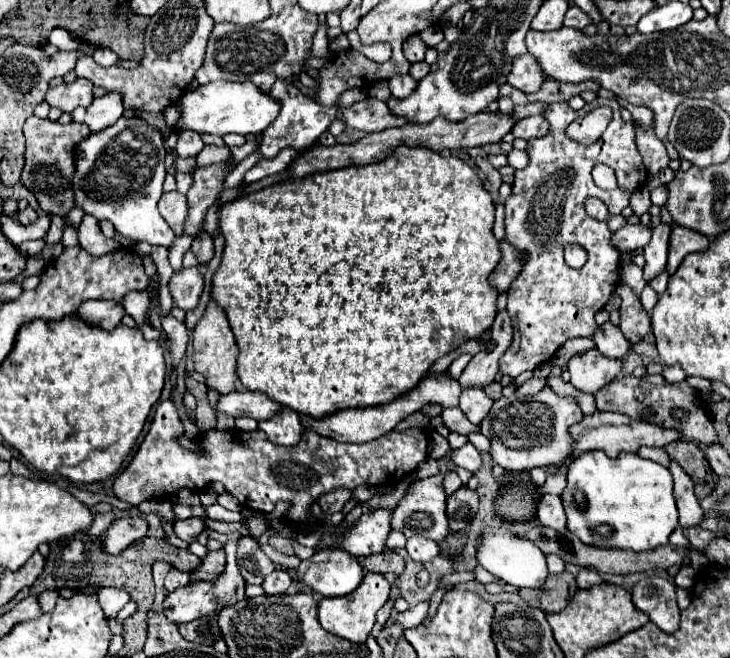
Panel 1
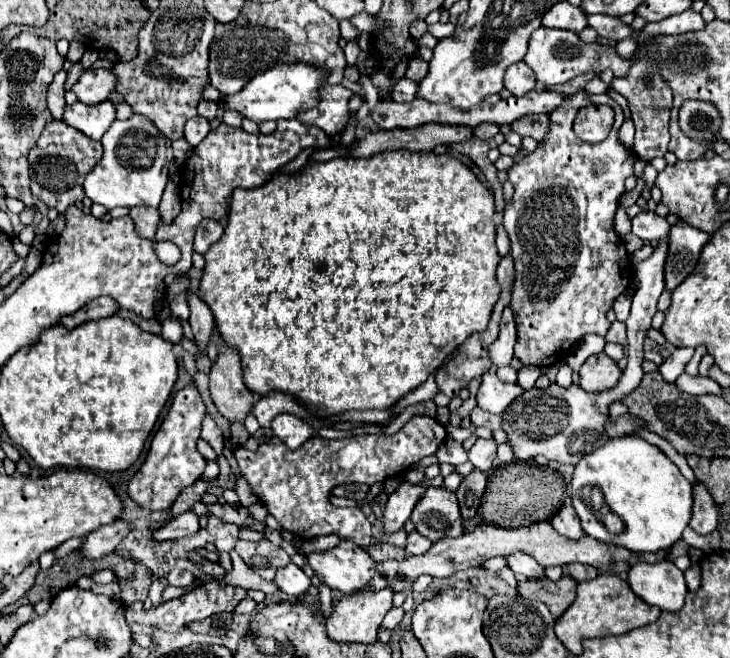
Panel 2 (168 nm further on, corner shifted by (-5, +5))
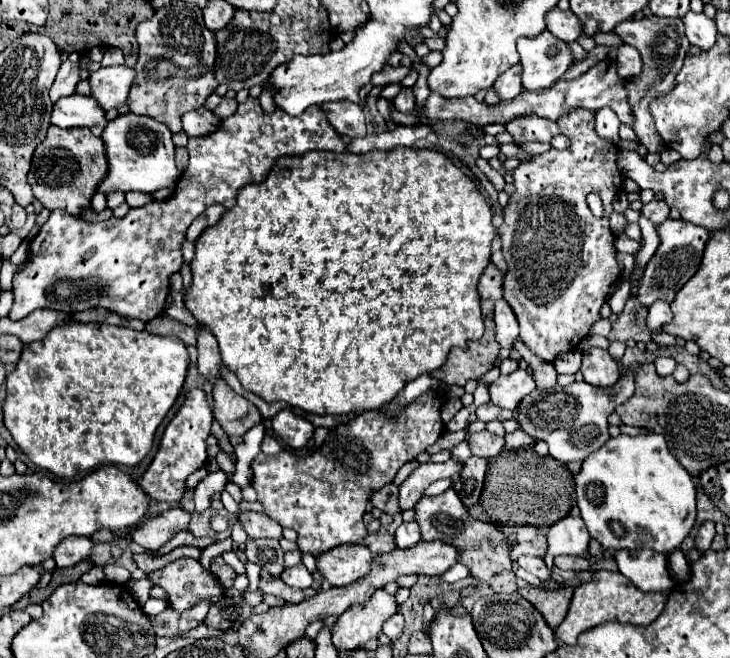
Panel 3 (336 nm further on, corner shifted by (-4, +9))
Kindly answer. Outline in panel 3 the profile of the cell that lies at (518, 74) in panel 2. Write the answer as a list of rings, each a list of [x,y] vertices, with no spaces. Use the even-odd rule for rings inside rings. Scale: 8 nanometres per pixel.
[[[520,63],[512,65],[508,71],[504,71],[496,79],[494,89],[496,89],[496,93],[498,93],[500,99],[512,99],[512,97],[516,97],[524,89],[522,81],[520,81]]]

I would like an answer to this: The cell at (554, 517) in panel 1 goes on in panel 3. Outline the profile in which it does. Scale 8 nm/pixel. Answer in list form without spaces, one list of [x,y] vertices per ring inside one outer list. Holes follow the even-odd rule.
[[[566,515],[548,529],[548,553],[544,561],[549,569],[556,555],[582,555],[588,549],[590,533],[580,515]]]

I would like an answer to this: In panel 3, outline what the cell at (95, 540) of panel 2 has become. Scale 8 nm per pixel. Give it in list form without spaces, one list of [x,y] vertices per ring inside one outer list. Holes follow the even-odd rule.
[[[66,537],[54,551],[56,567],[72,567],[80,563],[82,559],[88,559],[92,555],[94,541],[92,537]]]

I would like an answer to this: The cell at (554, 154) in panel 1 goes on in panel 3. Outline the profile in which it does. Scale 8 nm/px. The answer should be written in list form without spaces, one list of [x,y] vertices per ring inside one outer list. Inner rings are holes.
[[[572,109],[572,113],[568,113],[568,117],[560,117],[558,125],[562,129],[562,133],[570,139],[570,147],[566,151],[556,151],[556,149],[550,149],[542,155],[532,155],[528,161],[522,161],[514,171],[512,171],[512,177],[514,177],[514,193],[510,195],[510,201],[508,205],[504,207],[504,223],[500,225],[498,229],[498,235],[502,237],[502,253],[504,253],[504,259],[508,263],[508,271],[506,271],[506,277],[504,277],[504,299],[508,301],[508,305],[512,307],[512,311],[516,313],[518,317],[518,323],[520,323],[520,339],[522,343],[534,353],[538,355],[540,359],[544,361],[554,361],[560,353],[566,353],[570,349],[574,349],[582,339],[586,339],[590,327],[600,319],[600,307],[602,303],[606,301],[610,289],[614,287],[616,281],[620,281],[622,277],[622,269],[616,261],[616,247],[614,247],[614,235],[608,227],[608,215],[612,213],[612,201],[618,193],[618,189],[622,187],[622,173],[616,165],[616,157],[618,157],[618,147],[608,143],[606,139],[602,139],[596,129],[594,129],[594,117],[596,113],[592,113],[592,109]],[[588,193],[598,193],[602,197],[602,203],[604,203],[604,217],[594,217],[588,203],[586,203],[586,195]]]

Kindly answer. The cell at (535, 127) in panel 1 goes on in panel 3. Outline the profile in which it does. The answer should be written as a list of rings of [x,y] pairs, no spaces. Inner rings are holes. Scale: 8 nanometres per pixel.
[[[516,117],[516,121],[510,121],[506,125],[508,133],[514,137],[516,143],[526,141],[550,141],[554,135],[558,135],[556,121],[548,121],[544,117]]]

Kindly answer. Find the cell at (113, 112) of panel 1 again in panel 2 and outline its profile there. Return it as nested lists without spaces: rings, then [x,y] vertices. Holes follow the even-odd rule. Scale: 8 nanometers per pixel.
[[[77,101],[73,105],[65,105],[63,113],[63,123],[79,129],[81,133],[85,133],[95,141],[103,137],[103,133],[111,127],[113,121],[115,121],[115,105],[111,101],[93,107]]]

